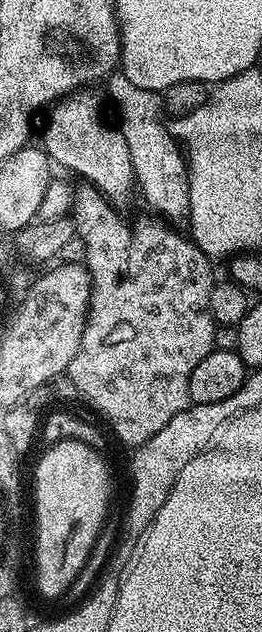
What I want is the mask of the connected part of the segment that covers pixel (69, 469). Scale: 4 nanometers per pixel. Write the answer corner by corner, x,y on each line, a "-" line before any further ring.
71,444
68,447
58,448
53,451
47,462
42,462
38,466
38,516
40,517
40,547
38,547
38,577
40,577
40,586
42,592
47,592
47,601
54,602
58,596
65,597
68,586
76,578
76,574
80,574
80,570
84,566
84,562
88,558
88,554
92,550
92,546
96,542
99,532
102,531
107,523
106,511
110,508
110,472
106,469
106,464
102,461
103,453
96,449
90,449
83,444

